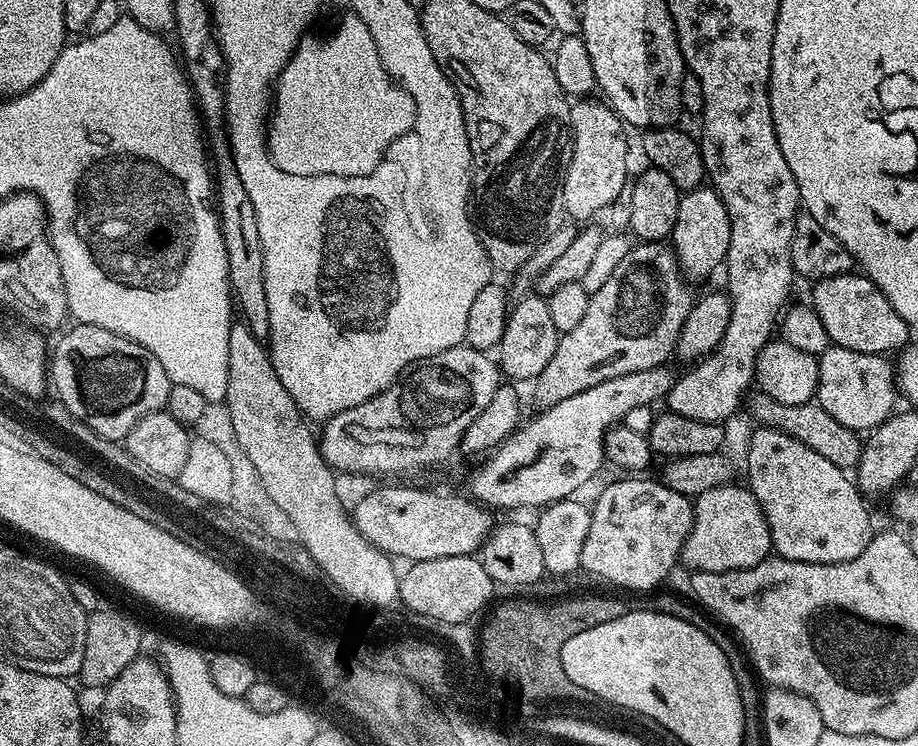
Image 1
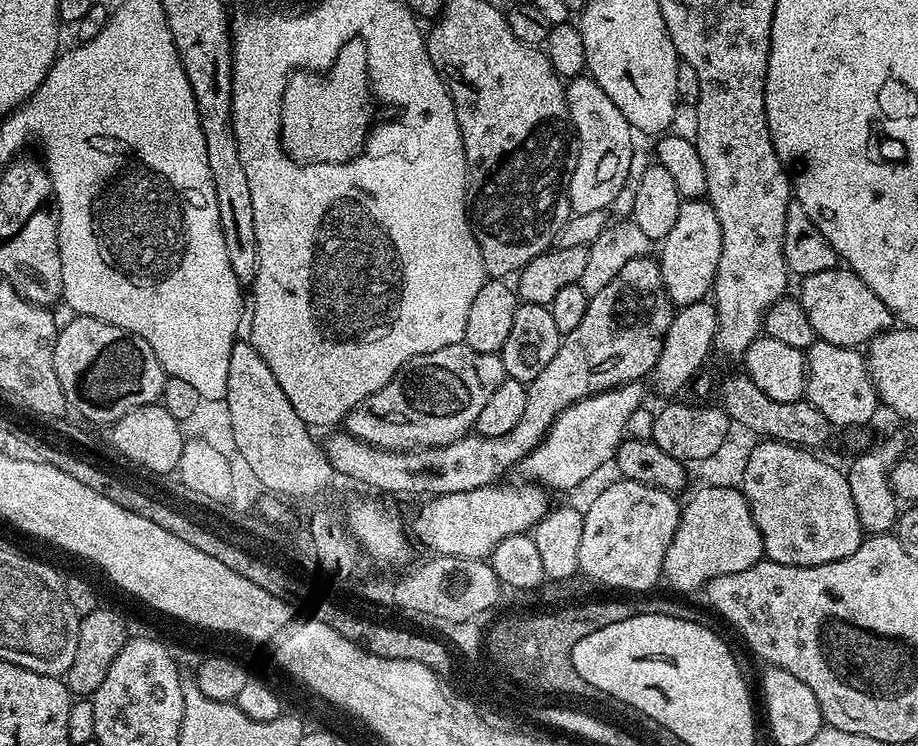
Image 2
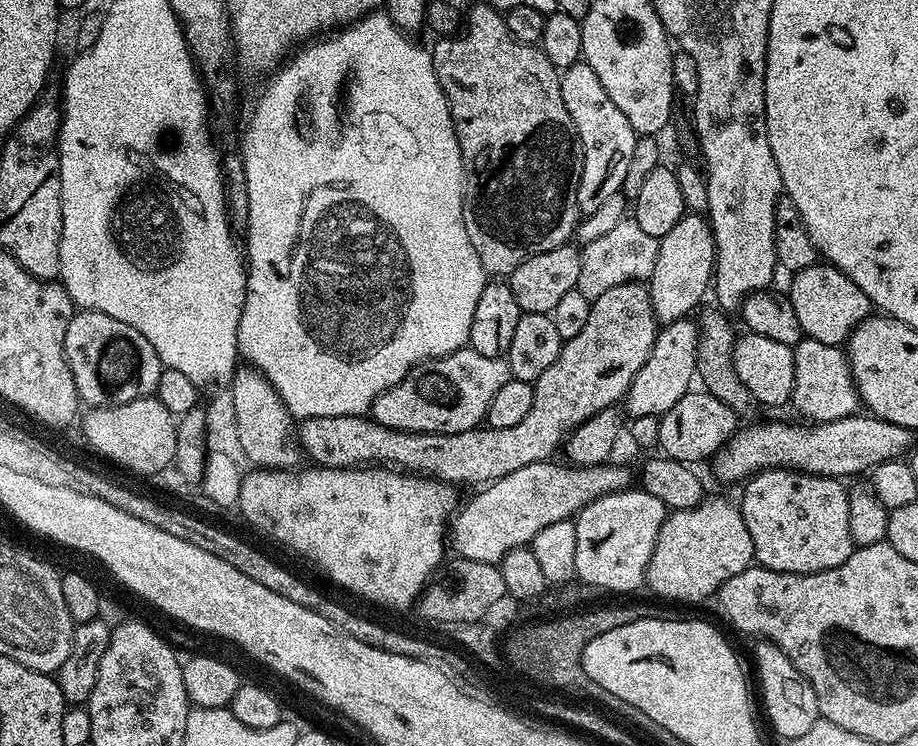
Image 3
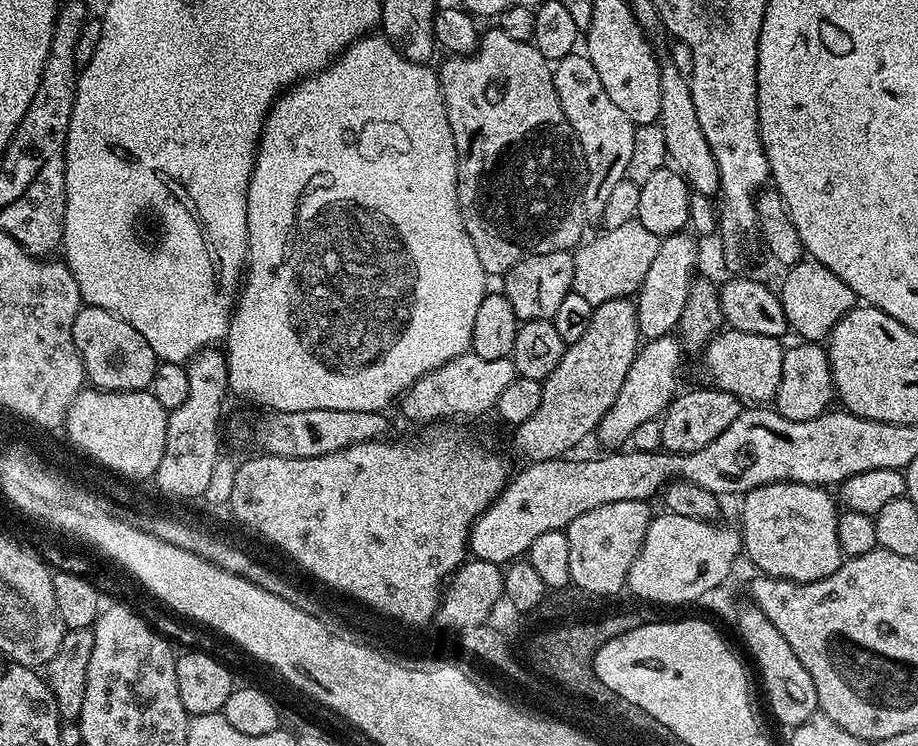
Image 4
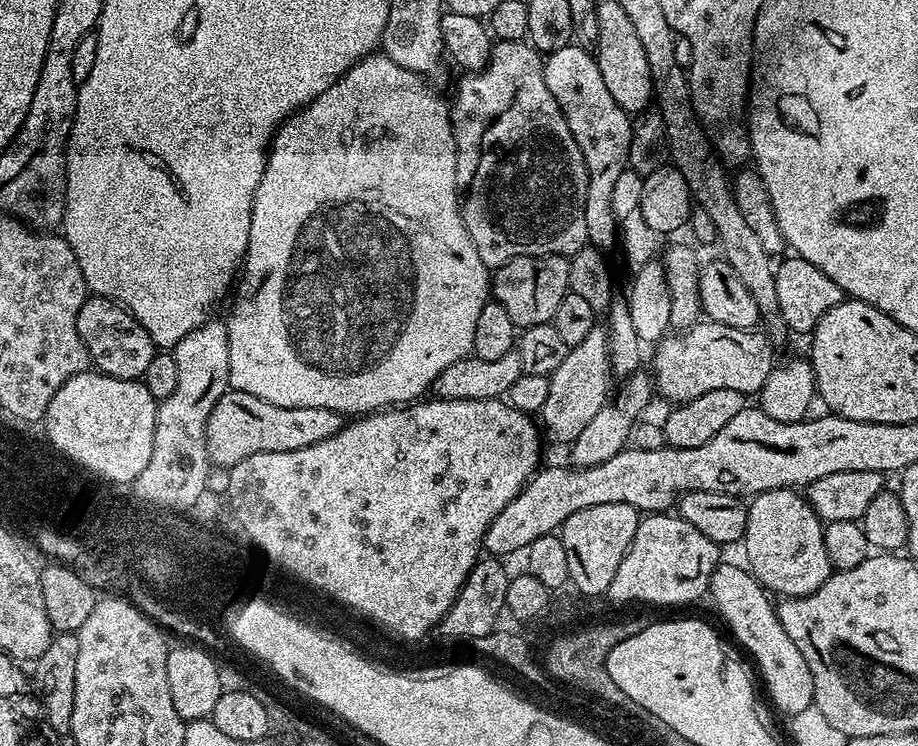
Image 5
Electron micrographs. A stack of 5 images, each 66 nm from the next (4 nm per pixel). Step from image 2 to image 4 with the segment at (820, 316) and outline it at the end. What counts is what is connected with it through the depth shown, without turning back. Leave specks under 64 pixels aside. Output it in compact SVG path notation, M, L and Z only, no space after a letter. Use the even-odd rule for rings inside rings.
M801 258L797 264L787 269L784 281L778 287L782 310L788 319L789 329L797 332L804 342L824 342L834 330L834 326L852 308L857 307L858 298L834 270L826 270L822 262L811 258Z

